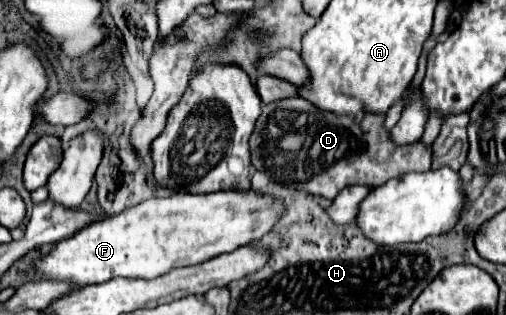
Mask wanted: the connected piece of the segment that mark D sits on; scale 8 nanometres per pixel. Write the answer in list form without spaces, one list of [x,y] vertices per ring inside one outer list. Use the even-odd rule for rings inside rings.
[[[299,96],[263,104],[263,112],[249,138],[251,164],[291,190],[305,190],[329,200],[345,186],[361,184],[377,188],[407,172],[429,170],[431,148],[421,142],[395,146],[383,128],[383,120],[383,116],[367,114],[361,124],[355,124],[349,116],[335,116],[313,108],[311,102]]]

